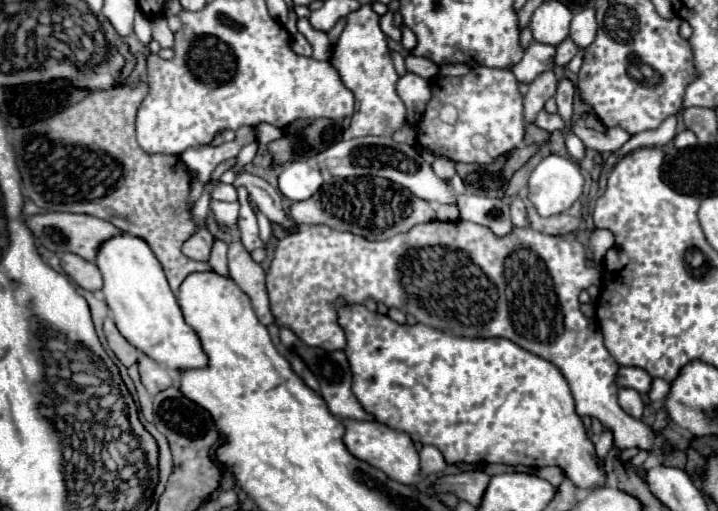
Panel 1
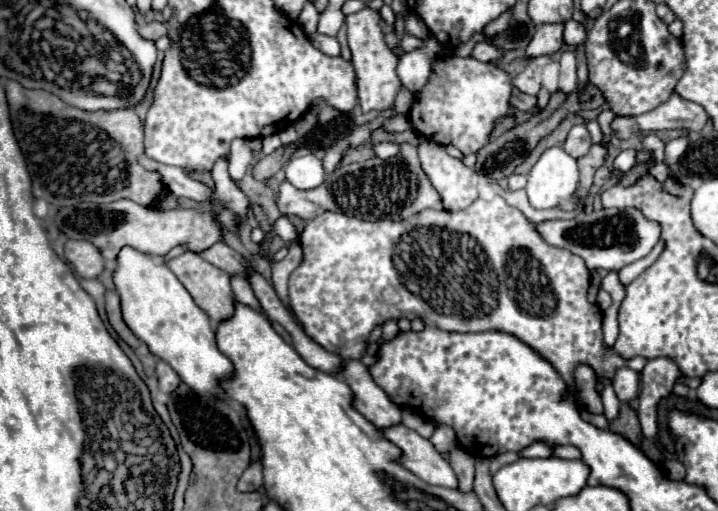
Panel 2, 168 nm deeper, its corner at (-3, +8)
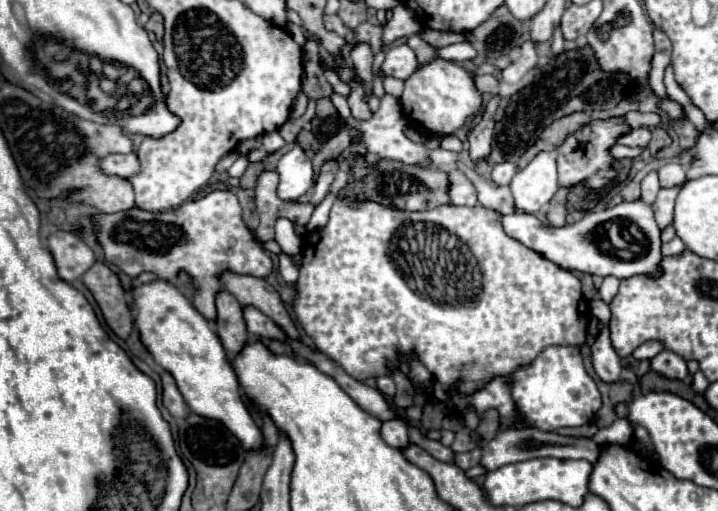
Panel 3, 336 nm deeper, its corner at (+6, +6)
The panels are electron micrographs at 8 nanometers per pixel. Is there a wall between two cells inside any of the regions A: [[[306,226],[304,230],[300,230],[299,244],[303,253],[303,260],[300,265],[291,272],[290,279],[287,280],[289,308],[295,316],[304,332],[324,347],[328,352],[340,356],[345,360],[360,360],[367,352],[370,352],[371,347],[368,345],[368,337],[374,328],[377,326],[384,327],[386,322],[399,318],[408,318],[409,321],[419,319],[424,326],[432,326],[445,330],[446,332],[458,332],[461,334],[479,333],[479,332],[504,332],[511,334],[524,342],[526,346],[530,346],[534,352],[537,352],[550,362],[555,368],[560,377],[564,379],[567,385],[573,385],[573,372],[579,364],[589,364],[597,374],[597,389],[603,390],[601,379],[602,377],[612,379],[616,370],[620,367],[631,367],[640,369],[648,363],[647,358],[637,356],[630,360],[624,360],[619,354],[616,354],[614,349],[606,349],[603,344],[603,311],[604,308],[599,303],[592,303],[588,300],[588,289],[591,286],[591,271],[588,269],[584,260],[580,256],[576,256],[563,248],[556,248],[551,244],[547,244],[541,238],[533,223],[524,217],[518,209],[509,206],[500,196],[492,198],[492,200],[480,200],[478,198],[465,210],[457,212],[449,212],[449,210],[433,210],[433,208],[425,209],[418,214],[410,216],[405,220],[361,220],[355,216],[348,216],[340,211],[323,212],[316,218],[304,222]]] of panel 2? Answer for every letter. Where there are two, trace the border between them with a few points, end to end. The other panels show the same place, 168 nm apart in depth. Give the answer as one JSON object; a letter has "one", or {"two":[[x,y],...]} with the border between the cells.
{"A":"one"}

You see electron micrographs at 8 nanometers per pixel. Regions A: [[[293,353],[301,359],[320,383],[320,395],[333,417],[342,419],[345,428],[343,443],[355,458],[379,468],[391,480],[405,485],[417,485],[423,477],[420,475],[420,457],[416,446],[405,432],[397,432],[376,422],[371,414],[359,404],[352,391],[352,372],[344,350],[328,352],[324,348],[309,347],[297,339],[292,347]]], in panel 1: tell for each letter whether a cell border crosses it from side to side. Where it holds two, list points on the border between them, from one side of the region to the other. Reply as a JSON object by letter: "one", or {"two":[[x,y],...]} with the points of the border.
{"A":{"two":[[342,419],[344,417],[374,419]]}}

